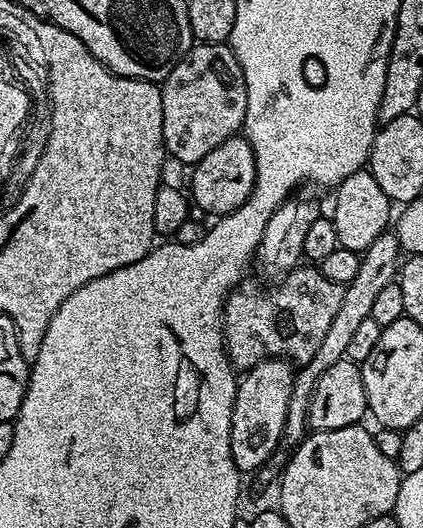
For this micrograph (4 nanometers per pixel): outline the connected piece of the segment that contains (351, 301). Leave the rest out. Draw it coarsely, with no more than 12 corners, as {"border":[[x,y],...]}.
{"border":[[356,275],[342,288],[320,349],[297,368],[285,442],[306,438],[310,395],[346,358],[348,340],[393,275]]}

